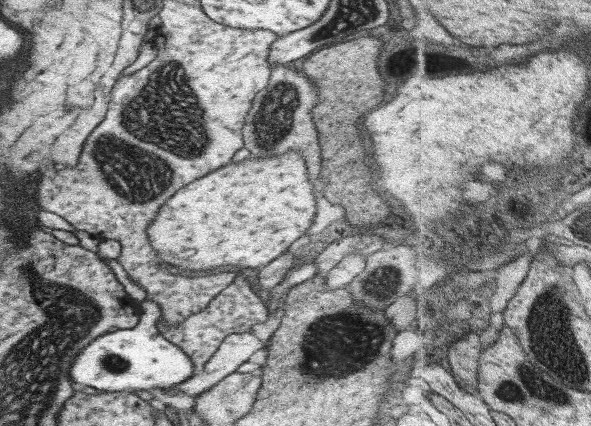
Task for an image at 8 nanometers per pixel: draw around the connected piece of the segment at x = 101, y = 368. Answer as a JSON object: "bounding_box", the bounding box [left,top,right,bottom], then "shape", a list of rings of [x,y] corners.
{"bounding_box":[68,299,194,393],"shape":[[[143,299],[139,305],[138,322],[129,329],[105,332],[92,339],[73,356],[68,374],[74,384],[90,386],[104,393],[160,390],[184,382],[194,373],[193,362],[177,346],[165,339],[155,322],[160,309],[152,300]]]}

